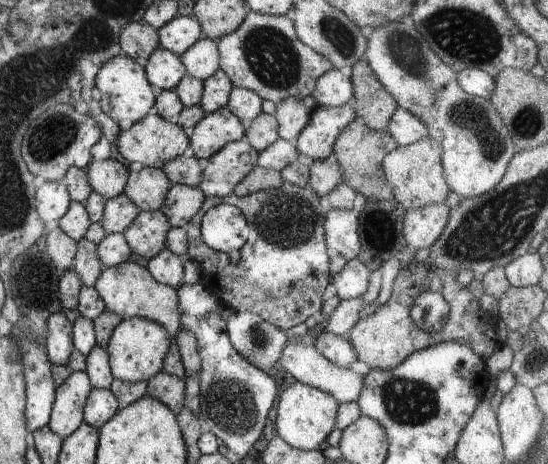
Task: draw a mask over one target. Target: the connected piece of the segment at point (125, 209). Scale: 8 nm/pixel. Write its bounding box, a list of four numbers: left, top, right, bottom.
[100,194,140,234]

